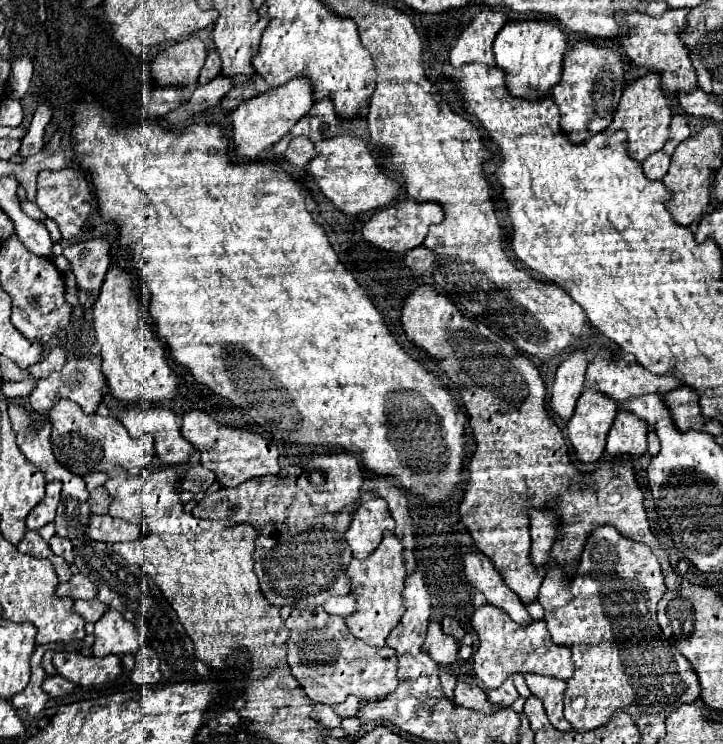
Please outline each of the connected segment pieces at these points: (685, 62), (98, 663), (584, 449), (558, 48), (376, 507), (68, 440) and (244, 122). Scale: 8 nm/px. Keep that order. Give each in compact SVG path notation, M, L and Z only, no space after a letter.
M668 9L662 17L648 17L642 13L616 13L620 21L620 45L638 67L646 67L654 73L660 73L662 85L670 91L692 91L696 85L696 73L692 69L688 49L680 41L680 31L684 29L686 13L690 9Z
M64 651L54 655L54 665L58 673L82 687L88 685L102 685L108 681L116 681L122 673L122 659L120 657L84 657L78 651Z
M588 389L588 393L580 395L576 413L566 425L566 433L578 461L596 463L602 457L606 437L616 415L618 403L608 401L608 397L600 397L596 389Z
M516 21L506 23L494 41L494 57L506 75L506 87L514 97L538 101L560 83L566 41L560 27L552 21Z
M380 497L362 501L346 531L352 555L356 559L364 559L374 553L386 531L394 533L394 519L388 511L388 503Z
M64 399L58 401L50 411L52 423L52 445L56 459L74 475L80 477L88 473L108 473L114 465L120 465L124 471L144 469L150 465L154 451L154 439L150 435L142 435L132 439L126 427L116 417L102 417L102 415L84 415L80 405Z
M288 81L288 85L280 85L280 89L270 89L268 93L244 101L238 109L232 111L232 139L234 151L242 159L254 159L258 153L270 149L278 143L304 115L308 115L312 101L312 89L308 89L308 81Z

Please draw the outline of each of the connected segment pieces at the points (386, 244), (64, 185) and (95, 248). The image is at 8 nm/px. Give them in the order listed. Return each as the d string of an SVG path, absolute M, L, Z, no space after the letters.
M400 201L394 207L384 207L376 211L370 221L364 225L362 235L364 241L370 245L376 245L384 251L394 251L394 253L406 253L418 245L422 245L428 227L432 223L440 223L444 219L444 211L436 207L434 203L414 203L414 201Z
M60 169L60 171L40 171L38 173L38 207L46 217L54 219L64 239L74 239L82 233L84 223L92 211L92 189L86 175L78 169Z
M96 237L84 243L70 243L64 249L64 257L72 263L78 289L96 297L110 267L110 241L106 237Z

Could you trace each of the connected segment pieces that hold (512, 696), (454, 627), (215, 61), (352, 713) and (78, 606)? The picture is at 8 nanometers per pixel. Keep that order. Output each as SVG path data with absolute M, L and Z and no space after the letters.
M506 681L500 689L494 689L494 691L488 691L488 701L492 701L492 705L504 709L504 707L510 707L516 699L518 699L518 691L514 687L512 681Z
M444 617L444 621L442 621L442 631L444 631L446 635L454 637L454 639L462 639L464 633L466 633L466 631L460 627L460 623L458 623L456 619L452 619L452 617Z
M210 51L210 53L208 53L208 57L206 57L206 65L204 65L202 73L200 73L198 83L200 83L200 85L204 85L204 83L212 81L212 79L214 79L214 77L218 77L218 75L220 75L220 57L218 57L214 51Z
M348 697L344 703L340 703L340 705L334 707L334 711L340 717L356 717L358 709L360 709L360 699L358 697Z
M92 599L92 601L76 601L74 603L74 611L78 615L82 615L86 621L96 623L108 611L108 605L100 603L98 599Z

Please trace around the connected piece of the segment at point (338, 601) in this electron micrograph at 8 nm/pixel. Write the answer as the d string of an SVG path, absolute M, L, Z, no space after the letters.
M350 593L350 595L344 595L344 597L330 597L324 603L324 609L332 615L340 615L340 617L348 617L354 613L356 609L356 597Z

